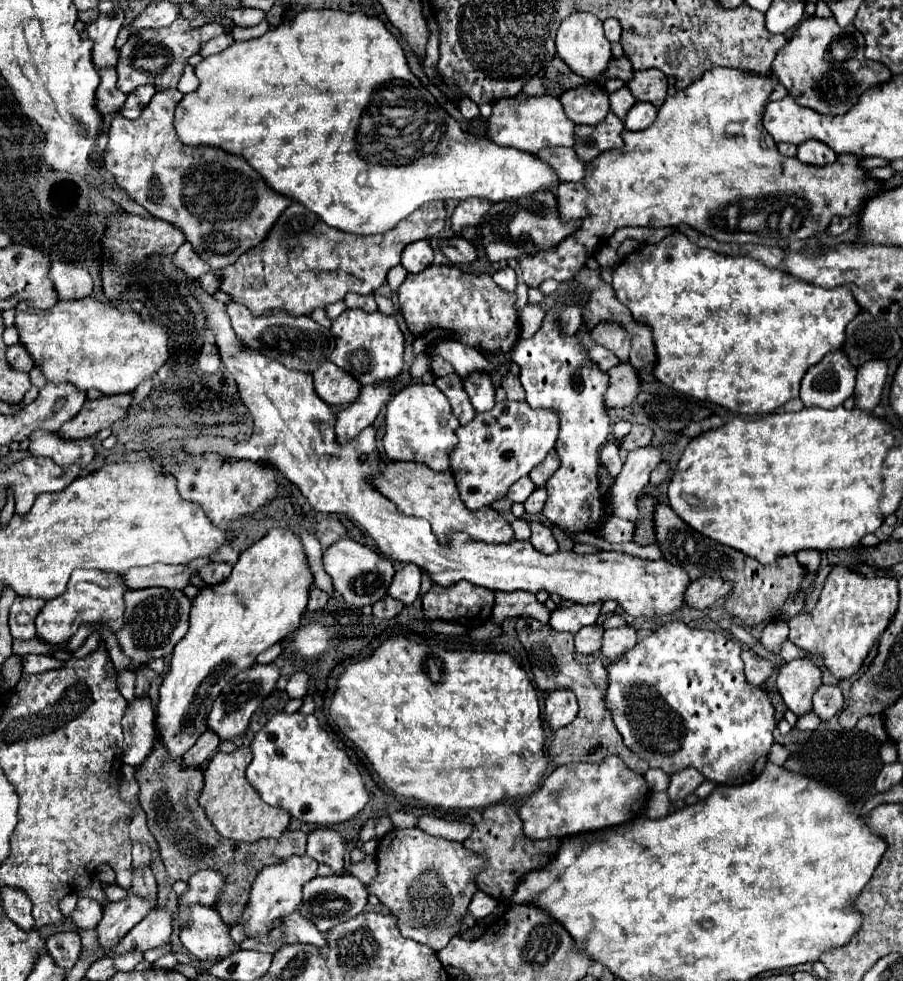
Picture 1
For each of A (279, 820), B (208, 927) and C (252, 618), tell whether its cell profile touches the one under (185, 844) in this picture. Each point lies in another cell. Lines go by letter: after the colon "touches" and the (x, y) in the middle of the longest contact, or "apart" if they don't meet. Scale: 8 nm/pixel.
A: touches (231, 838)
B: touches (222, 918)
C: touches (166, 752)

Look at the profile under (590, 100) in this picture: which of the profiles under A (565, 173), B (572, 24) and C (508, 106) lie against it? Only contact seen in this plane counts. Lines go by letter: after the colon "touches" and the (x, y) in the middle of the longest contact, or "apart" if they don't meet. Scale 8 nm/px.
A: apart
B: touches (596, 85)
C: touches (565, 112)

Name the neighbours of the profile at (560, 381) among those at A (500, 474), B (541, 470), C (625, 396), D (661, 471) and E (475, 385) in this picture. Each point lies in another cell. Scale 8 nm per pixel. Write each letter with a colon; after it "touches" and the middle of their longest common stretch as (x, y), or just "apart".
A: touches (548, 409)
B: touches (557, 469)
C: touches (606, 390)
D: apart
E: apart

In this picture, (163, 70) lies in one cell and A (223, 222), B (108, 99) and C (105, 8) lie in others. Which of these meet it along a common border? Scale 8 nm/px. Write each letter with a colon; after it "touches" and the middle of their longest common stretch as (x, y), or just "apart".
A: touches (166, 88)
B: touches (117, 81)
C: touches (118, 57)

